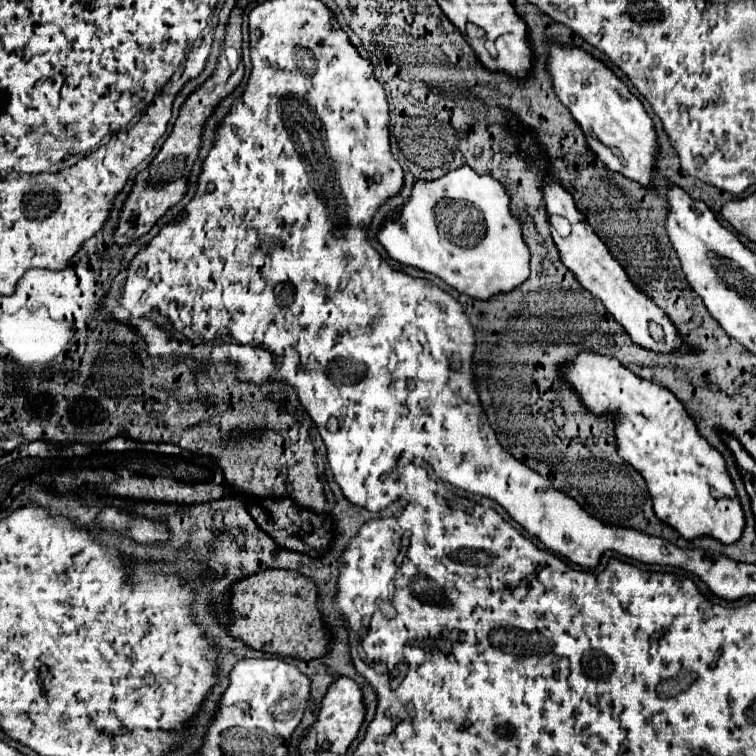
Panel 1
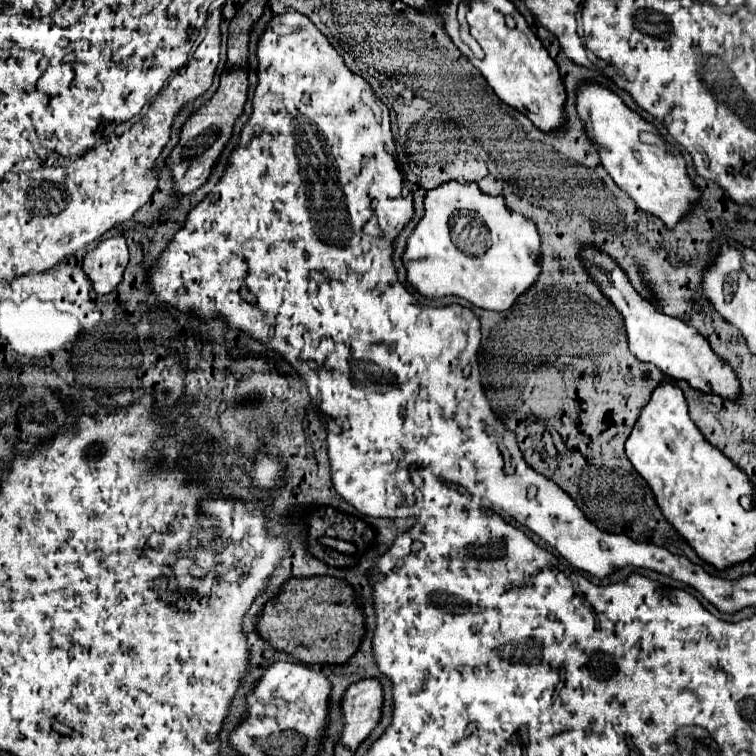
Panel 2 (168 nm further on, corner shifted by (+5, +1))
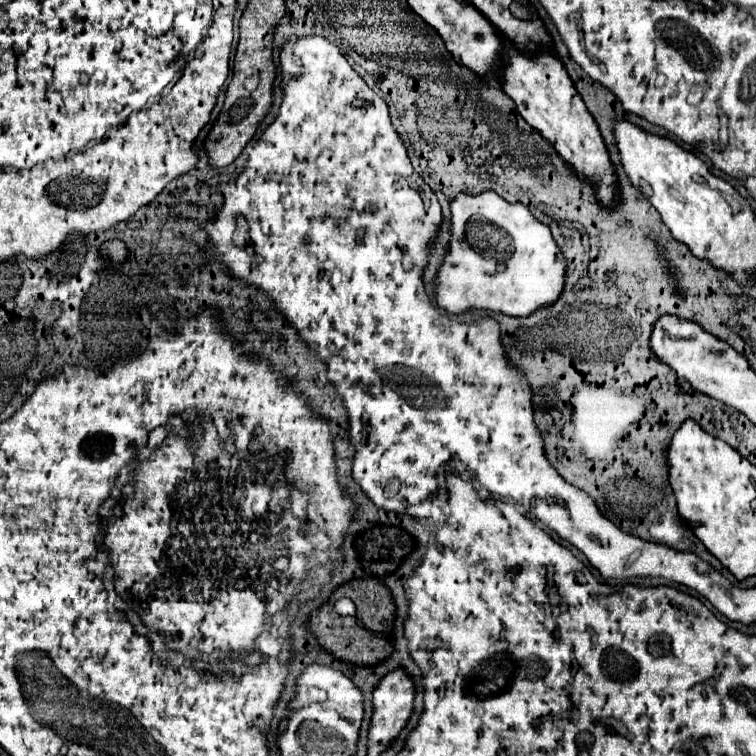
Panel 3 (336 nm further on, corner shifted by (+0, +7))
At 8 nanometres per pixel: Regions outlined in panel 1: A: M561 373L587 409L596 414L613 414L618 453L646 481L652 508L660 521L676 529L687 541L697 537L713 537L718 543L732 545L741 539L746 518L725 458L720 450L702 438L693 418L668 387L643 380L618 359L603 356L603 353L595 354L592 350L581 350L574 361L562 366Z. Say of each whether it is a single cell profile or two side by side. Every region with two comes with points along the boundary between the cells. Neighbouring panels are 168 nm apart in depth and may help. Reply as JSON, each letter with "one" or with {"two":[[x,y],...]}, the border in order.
{"A":"one"}

